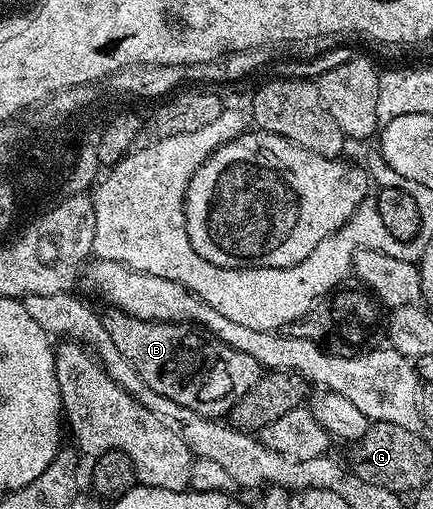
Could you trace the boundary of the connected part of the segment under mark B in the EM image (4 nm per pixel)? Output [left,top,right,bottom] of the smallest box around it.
[101,306,264,416]

